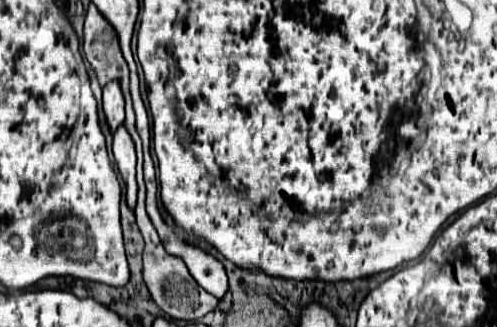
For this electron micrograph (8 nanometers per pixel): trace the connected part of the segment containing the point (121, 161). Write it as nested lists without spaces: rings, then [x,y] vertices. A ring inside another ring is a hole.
[[[120,126],[114,134],[114,146],[112,146],[116,166],[122,174],[122,180],[126,182],[126,206],[130,210],[136,208],[136,194],[138,194],[138,184],[136,184],[136,152],[134,152],[134,142],[130,134],[126,132],[124,126]]]

